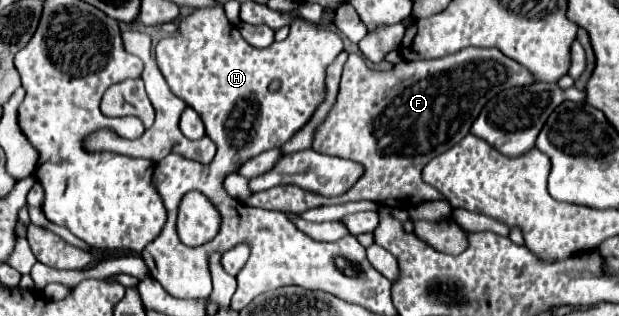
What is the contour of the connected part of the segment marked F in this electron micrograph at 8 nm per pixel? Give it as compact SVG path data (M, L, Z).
M469 48L437 60L403 60L389 72L375 72L367 68L359 54L349 54L343 66L337 100L321 126L317 126L311 148L315 152L321 150L321 154L361 162L363 176L353 184L353 188L335 198L285 184L255 192L245 200L245 204L301 214L311 208L353 200L371 200L401 210L409 210L427 200L441 200L443 194L421 180L423 166L469 134L473 120L489 98L505 88L533 82L535 78L525 70L525 66L505 58L499 50Z

